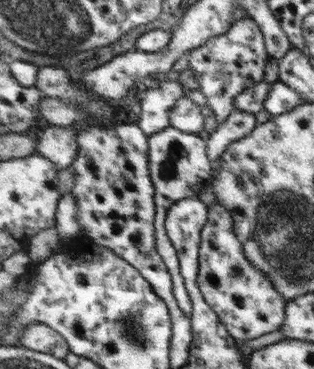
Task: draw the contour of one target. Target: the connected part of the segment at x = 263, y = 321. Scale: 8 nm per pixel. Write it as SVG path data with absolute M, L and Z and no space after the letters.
M218 202L208 207L208 223L202 231L202 243L200 246L200 290L204 294L205 301L216 310L220 320L238 341L255 340L269 333L279 331L288 319L287 301L281 292L277 292L269 276L265 276L245 254L244 244L236 233L236 224L232 212Z

